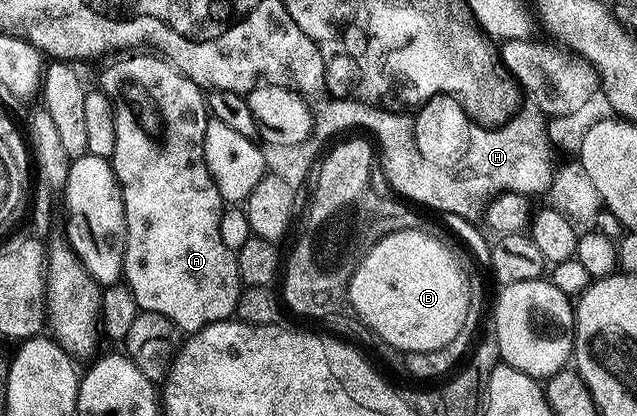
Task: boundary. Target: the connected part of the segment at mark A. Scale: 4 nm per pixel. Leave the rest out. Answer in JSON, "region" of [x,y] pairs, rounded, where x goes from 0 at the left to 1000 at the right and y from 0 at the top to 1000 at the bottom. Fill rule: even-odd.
{"region":[[[220,130],[203,132],[207,135],[203,144],[188,144],[171,168],[171,207],[168,204],[171,214],[182,212],[187,207],[188,192],[195,192],[188,202],[188,243],[184,238],[179,250],[182,349],[179,351],[179,370],[173,377],[173,392],[182,413],[182,433],[188,440],[188,464],[195,478],[198,553],[201,555],[201,570],[195,584],[195,659],[192,673],[210,707],[218,748],[254,755],[254,764],[267,764],[267,774],[273,774],[284,800],[300,803],[311,796],[312,788],[322,788],[327,779],[359,767],[369,752],[370,728],[380,700],[370,608],[363,606],[349,582],[347,567],[342,565],[342,534],[353,505],[355,486],[347,476],[345,459],[333,433],[333,423],[327,416],[327,401],[320,387],[320,325],[323,322],[330,272],[322,224],[305,197],[298,197],[298,188],[292,188],[278,163],[272,163],[262,142],[245,130],[240,130],[242,135],[214,132]]]}

